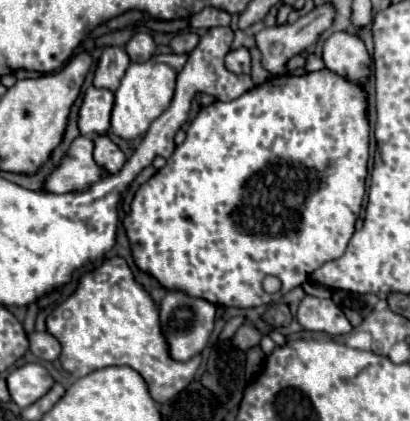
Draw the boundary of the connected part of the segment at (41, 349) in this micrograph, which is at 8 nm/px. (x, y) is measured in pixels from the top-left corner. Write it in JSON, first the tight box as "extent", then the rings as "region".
{"extent":[28,333,60,361],"region":[[[30,333],[28,335],[30,339],[30,351],[38,357],[38,359],[44,359],[44,361],[54,361],[58,355],[60,355],[60,343],[56,337],[52,337],[50,333]]]}

